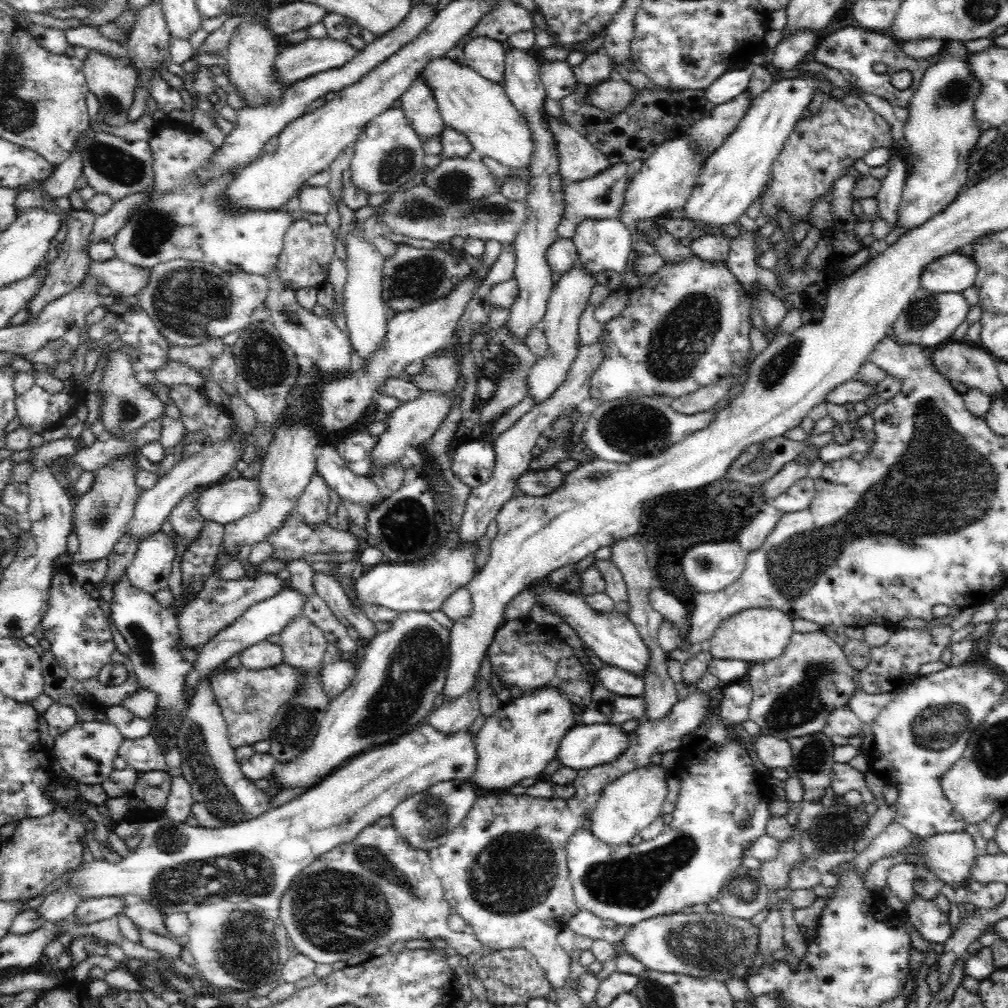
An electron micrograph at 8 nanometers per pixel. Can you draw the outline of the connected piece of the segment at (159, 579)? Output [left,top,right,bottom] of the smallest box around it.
[126,530,177,595]

